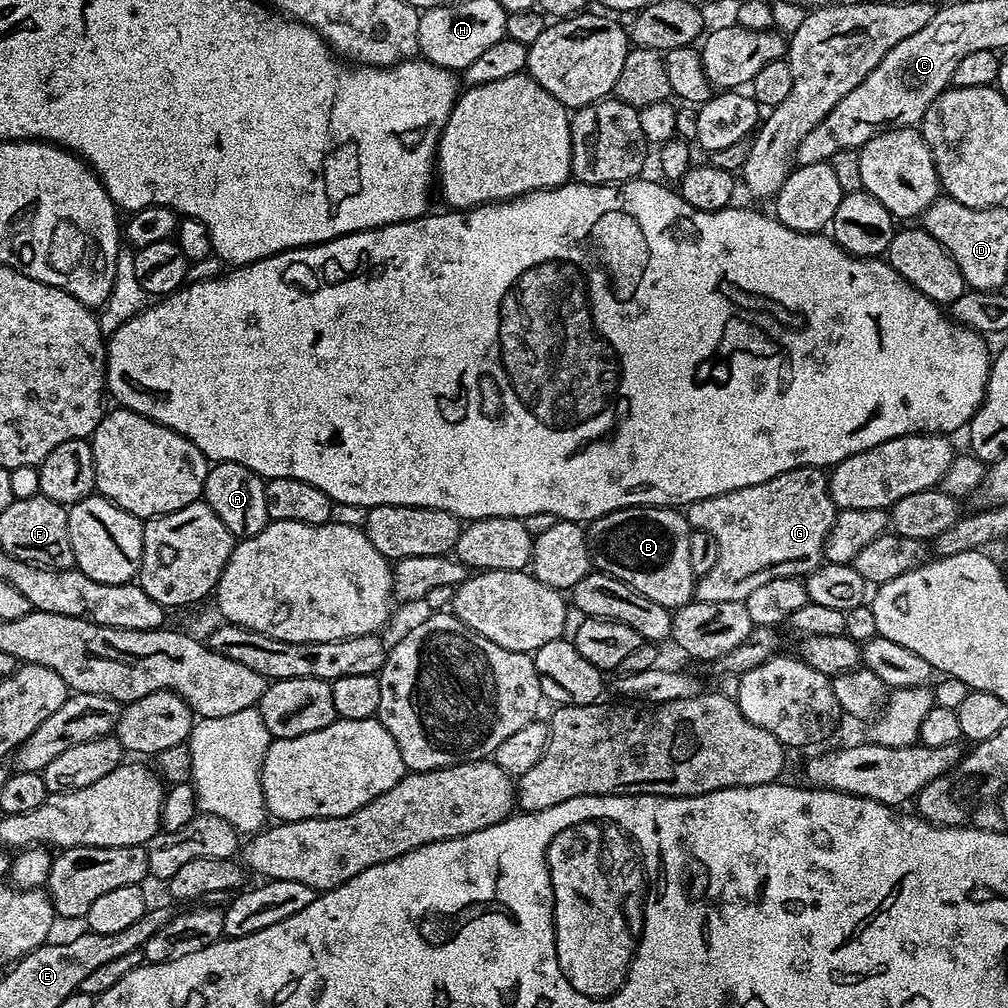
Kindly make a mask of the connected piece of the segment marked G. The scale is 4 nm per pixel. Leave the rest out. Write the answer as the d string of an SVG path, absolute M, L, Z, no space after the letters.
M823 468L786 470L770 482L718 494L706 502L712 537L718 542L718 562L710 574L696 580L695 599L702 602L743 602L758 586L774 578L804 578L824 560L824 543L836 521L837 506L830 498L828 476Z

